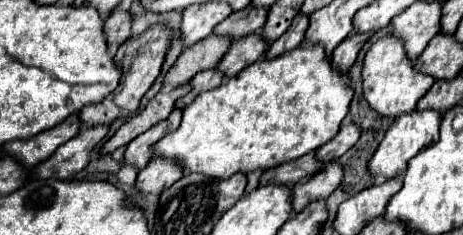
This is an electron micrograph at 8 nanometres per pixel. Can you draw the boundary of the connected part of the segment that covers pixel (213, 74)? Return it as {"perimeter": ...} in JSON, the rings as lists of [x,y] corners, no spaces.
{"perimeter":[[[214,68],[212,70],[204,70],[204,72],[198,72],[192,80],[190,80],[190,92],[184,96],[184,98],[180,98],[178,102],[176,102],[176,108],[186,108],[198,94],[202,94],[204,90],[210,90],[210,88],[216,88],[216,86],[220,86],[222,84],[222,74],[220,72],[216,72]]]}

